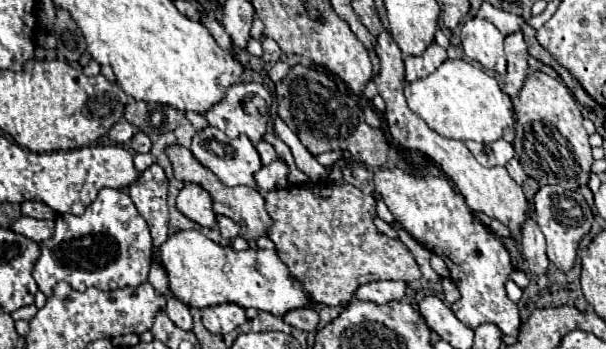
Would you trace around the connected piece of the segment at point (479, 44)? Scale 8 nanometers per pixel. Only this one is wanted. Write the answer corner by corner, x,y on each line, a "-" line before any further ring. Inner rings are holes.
471,17
461,27
461,47
469,59
479,61
483,67
505,73
503,35
487,19

